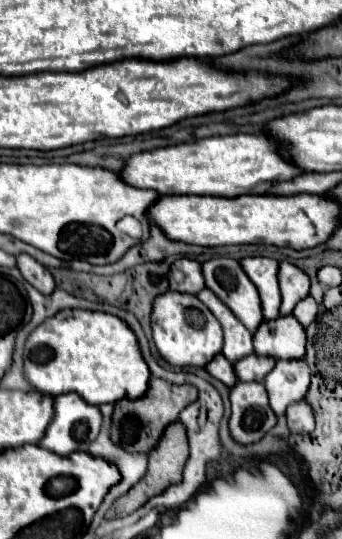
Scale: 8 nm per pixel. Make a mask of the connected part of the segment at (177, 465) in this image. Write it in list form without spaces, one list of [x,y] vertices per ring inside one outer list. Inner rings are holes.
[[[178,420],[164,430],[164,434],[160,436],[160,444],[156,444],[154,450],[150,452],[150,464],[148,464],[146,476],[114,502],[114,516],[128,516],[130,512],[144,506],[152,496],[158,496],[170,484],[178,484],[182,478],[182,470],[184,470],[186,460],[188,460],[188,436],[186,436],[184,424]]]

